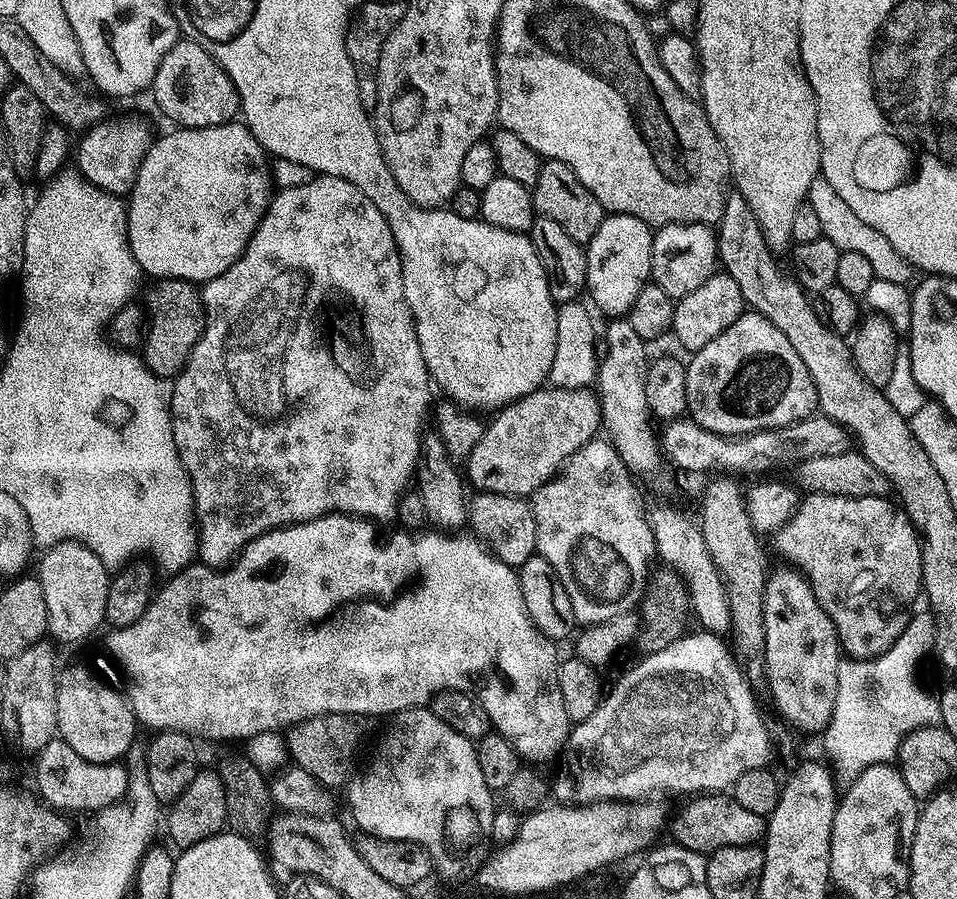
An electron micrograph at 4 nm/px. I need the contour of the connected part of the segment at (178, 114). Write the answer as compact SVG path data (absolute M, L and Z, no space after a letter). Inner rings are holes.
M181 38L176 45L162 58L158 70L154 74L150 85L150 93L156 99L156 104L173 120L173 125L181 128L209 128L219 124L229 123L239 113L240 100L234 90L234 82L222 70L222 66L198 42Z

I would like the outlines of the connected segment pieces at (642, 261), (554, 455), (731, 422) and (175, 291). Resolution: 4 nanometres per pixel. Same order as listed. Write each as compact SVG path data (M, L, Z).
M608 214L598 226L598 234L586 246L588 254L587 295L592 295L597 313L605 312L608 318L627 317L634 306L634 298L652 279L650 254L653 229L646 222L630 214Z
M545 386L526 394L512 404L505 404L495 413L491 421L487 421L482 438L474 446L474 450L466 458L466 480L476 487L477 493L504 494L506 496L531 497L547 480L551 480L559 471L561 464L569 459L582 446L586 446L601 431L599 399L591 391L579 389L557 389Z
M745 311L714 342L706 342L687 361L686 398L687 415L706 430L723 436L747 436L750 432L761 432L767 428L785 428L799 420L805 420L817 411L816 391L810 378L810 370L798 358L794 346L786 339L786 334L774 326L759 312Z
M157 279L156 284L148 292L148 306L146 304L146 327L144 329L144 342L142 345L142 359L144 364L156 376L175 378L184 369L184 363L190 358L194 346L200 341L204 333L204 301L199 287L191 280L162 280Z

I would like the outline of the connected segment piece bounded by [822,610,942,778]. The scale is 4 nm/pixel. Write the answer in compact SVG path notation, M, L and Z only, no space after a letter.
M923 610L909 619L906 630L882 655L874 660L841 659L838 666L838 694L834 714L822 733L824 748L841 777L855 778L875 764L896 760L900 743L919 728L941 723L940 701L920 689L916 667L924 655L936 647L936 620L931 611Z

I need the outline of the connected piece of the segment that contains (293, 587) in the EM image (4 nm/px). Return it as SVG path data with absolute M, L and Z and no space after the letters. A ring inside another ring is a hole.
M347 514L319 516L316 520L307 520L304 524L287 524L284 528L273 528L271 532L263 532L261 536L254 538L245 546L244 551L235 557L234 563L231 566L225 567L223 570L211 568L209 564L193 562L186 565L181 572L171 573L167 577L168 581L165 584L163 581L157 587L151 602L146 606L146 614L142 614L142 618L138 618L138 622L134 622L125 628L112 628L109 631L108 648L112 651L113 658L120 663L120 668L124 671L125 678L128 679L126 692L130 697L132 713L136 716L137 721L143 727L145 724L148 728L154 728L152 730L155 730L157 733L181 732L183 735L193 737L200 742L202 740L251 740L252 742L263 736L264 733L279 733L281 730L291 728L294 724L301 724L310 718L318 718L326 714L342 714L343 716L354 716L357 718L365 718L364 716L388 716L387 718L392 718L401 712L409 712L412 708L423 708L431 705L434 697L440 692L461 692L467 696L473 696L480 703L482 710L486 710L489 725L499 735L506 737L514 746L517 754L525 761L540 762L536 760L552 760L555 756L557 759L561 755L564 745L568 742L570 731L570 721L566 714L566 706L562 706L562 690L558 690L558 678L556 677L558 667L558 655L556 656L557 645L549 636L542 634L538 630L538 626L534 626L534 622L526 610L526 602L522 598L517 569L498 559L483 540L472 534L460 536L464 534L453 534L448 530L431 530L432 532L426 532L427 530L399 530L400 532L392 532L388 537L384 537L376 533L376 528L377 525L373 521L363 516L350 516Z

